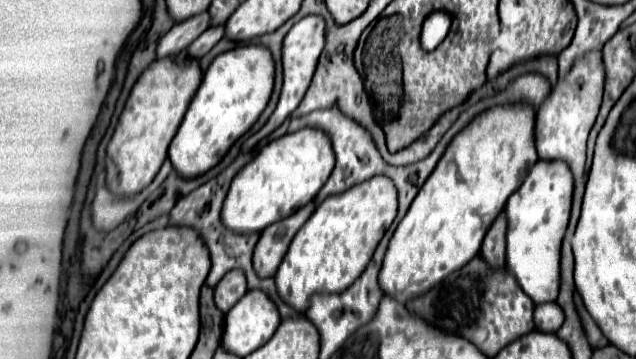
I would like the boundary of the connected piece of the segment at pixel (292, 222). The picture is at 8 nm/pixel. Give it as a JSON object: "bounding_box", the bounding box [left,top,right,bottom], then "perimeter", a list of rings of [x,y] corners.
{"bounding_box":[254,201,316,277],"perimeter":[[[312,201],[302,209],[298,209],[296,213],[292,213],[290,217],[276,221],[262,231],[260,241],[254,249],[254,269],[260,277],[272,277],[278,271],[278,265],[282,263],[292,237],[308,221],[314,209],[316,209],[316,203]]]}

